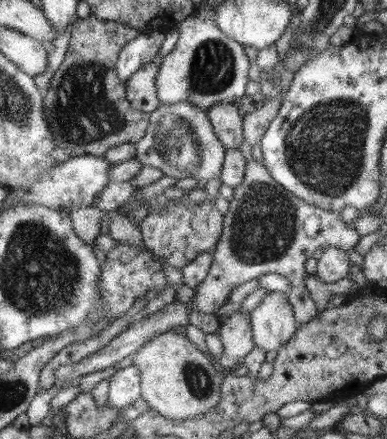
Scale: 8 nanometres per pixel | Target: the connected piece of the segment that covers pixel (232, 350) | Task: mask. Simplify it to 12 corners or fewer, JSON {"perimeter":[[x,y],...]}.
{"perimeter":[[239,309],[217,331],[227,372],[255,347],[249,316]]}

